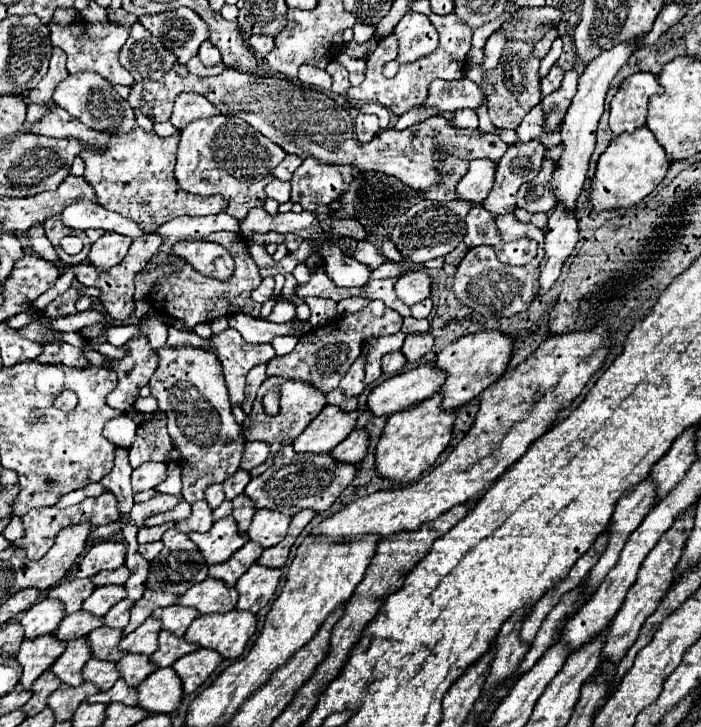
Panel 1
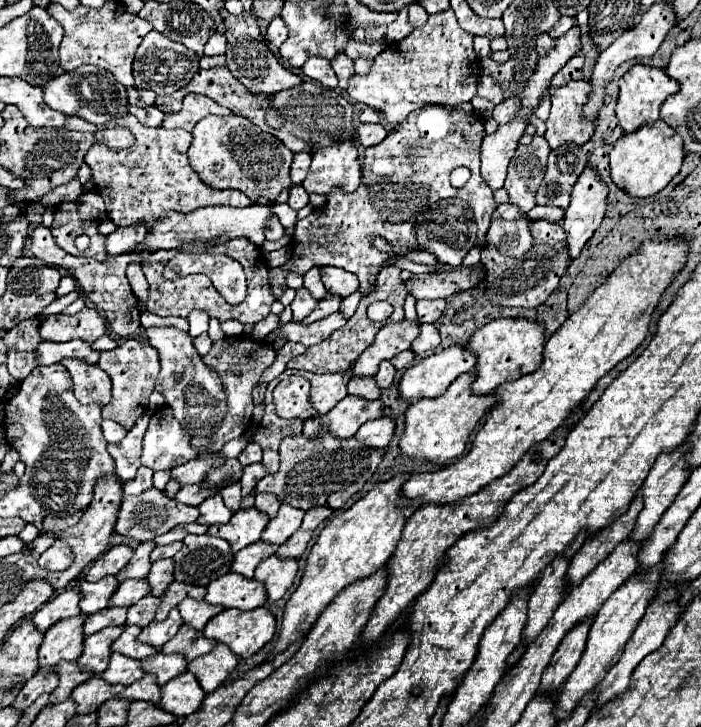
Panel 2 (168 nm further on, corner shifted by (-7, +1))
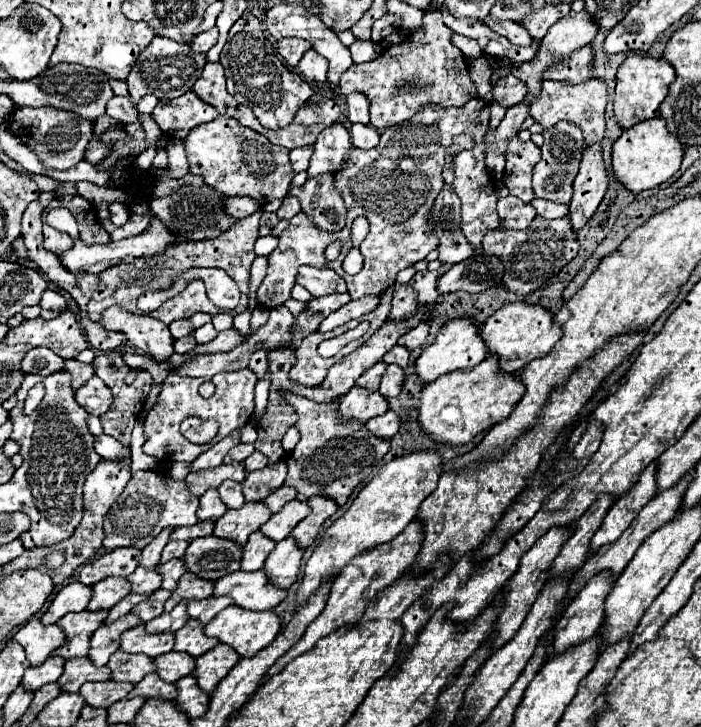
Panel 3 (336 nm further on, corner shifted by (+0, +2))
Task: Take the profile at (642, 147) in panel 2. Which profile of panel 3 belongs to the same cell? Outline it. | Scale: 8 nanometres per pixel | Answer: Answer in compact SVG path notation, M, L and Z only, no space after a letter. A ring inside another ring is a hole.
M661 117L641 121L621 133L621 137L613 143L613 175L615 179L629 189L631 193L641 193L645 189L653 189L665 183L681 165L683 147L673 139L667 131L665 121Z

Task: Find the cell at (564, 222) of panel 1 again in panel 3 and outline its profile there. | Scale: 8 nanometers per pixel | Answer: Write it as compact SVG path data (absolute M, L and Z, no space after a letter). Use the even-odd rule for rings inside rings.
M599 143L589 145L583 151L579 173L573 181L573 197L569 203L569 221L573 233L577 233L597 211L605 191L607 191L607 171L601 159Z

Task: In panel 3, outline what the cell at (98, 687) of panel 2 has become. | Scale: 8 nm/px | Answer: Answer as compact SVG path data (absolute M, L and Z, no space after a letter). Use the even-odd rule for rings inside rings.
M103 681L103 683L85 683L79 693L91 707L109 707L117 699L123 699L133 689L133 683L117 683L117 681Z

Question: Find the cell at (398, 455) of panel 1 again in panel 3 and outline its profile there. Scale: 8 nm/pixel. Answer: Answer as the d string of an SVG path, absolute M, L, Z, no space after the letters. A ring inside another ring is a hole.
M487 355L479 365L465 371L453 371L443 375L435 383L429 383L421 391L419 401L419 427L421 433L435 443L463 445L469 443L477 433L487 431L491 425L503 421L517 399L521 399L525 387L517 375L505 375L497 367L497 357Z

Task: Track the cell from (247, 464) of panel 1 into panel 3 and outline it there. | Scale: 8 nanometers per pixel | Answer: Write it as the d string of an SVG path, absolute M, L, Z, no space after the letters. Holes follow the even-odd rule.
M239 443L237 447L233 447L227 455L225 455L225 459L223 459L223 463L235 463L235 461L245 461L251 453L255 451L255 447L253 445L243 445L243 443Z

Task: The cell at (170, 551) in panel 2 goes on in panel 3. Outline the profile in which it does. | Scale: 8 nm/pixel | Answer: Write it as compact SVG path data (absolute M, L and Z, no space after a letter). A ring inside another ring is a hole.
M169 541L161 553L161 561L167 563L173 557L183 557L187 545L189 545L189 541Z

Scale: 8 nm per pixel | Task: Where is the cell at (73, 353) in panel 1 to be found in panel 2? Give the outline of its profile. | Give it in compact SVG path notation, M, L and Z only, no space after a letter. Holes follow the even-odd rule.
M62 360L62 364L68 368L72 382L74 382L74 394L78 398L78 394L88 392L90 400L88 404L98 404L98 406L106 406L112 400L110 394L110 378L108 374L98 368L98 366L88 366L84 360Z

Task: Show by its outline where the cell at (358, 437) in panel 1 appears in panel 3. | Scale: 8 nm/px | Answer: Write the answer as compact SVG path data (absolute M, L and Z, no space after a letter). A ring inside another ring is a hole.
M389 409L381 417L373 417L365 423L365 427L379 439L391 439L399 431L399 417Z

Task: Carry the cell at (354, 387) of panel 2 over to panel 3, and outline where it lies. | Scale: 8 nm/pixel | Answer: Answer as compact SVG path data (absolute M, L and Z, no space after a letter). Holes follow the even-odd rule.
M379 361L375 363L369 371L365 371L359 379L357 379L357 387L363 387L363 389L369 389L369 391L377 391L379 389L379 381L381 381L381 375L385 373L385 363Z

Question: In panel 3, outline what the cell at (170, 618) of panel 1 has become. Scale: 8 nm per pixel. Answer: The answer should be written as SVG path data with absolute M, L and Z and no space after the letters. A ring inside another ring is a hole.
M207 597L199 601L187 601L187 613L191 619L197 619L199 623L207 625L221 609L233 605L233 599L229 597Z

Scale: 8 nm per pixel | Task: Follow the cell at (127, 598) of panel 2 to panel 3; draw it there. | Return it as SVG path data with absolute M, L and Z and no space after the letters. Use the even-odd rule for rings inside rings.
M137 567L127 579L131 583L131 593L139 593L139 595L151 595L161 587L161 575L155 569Z

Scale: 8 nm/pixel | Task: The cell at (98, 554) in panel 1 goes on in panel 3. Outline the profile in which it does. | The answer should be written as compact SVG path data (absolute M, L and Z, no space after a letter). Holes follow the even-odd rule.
M113 549L83 565L79 573L79 581L85 585L95 585L97 581L111 575L127 577L137 567L137 561L139 561L137 549Z

